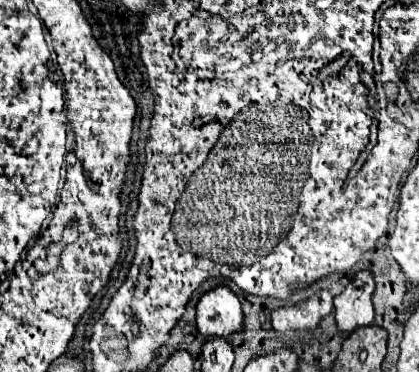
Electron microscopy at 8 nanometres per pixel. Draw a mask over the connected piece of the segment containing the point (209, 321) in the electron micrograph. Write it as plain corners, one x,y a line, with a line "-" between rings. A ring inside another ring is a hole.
217,287
201,297
197,303
197,327
199,333
209,337
229,337
245,329
241,303
229,287

